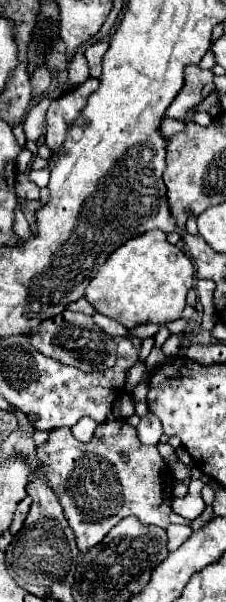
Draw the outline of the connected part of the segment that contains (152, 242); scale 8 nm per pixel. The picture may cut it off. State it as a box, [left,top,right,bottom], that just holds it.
[85,230,195,328]

